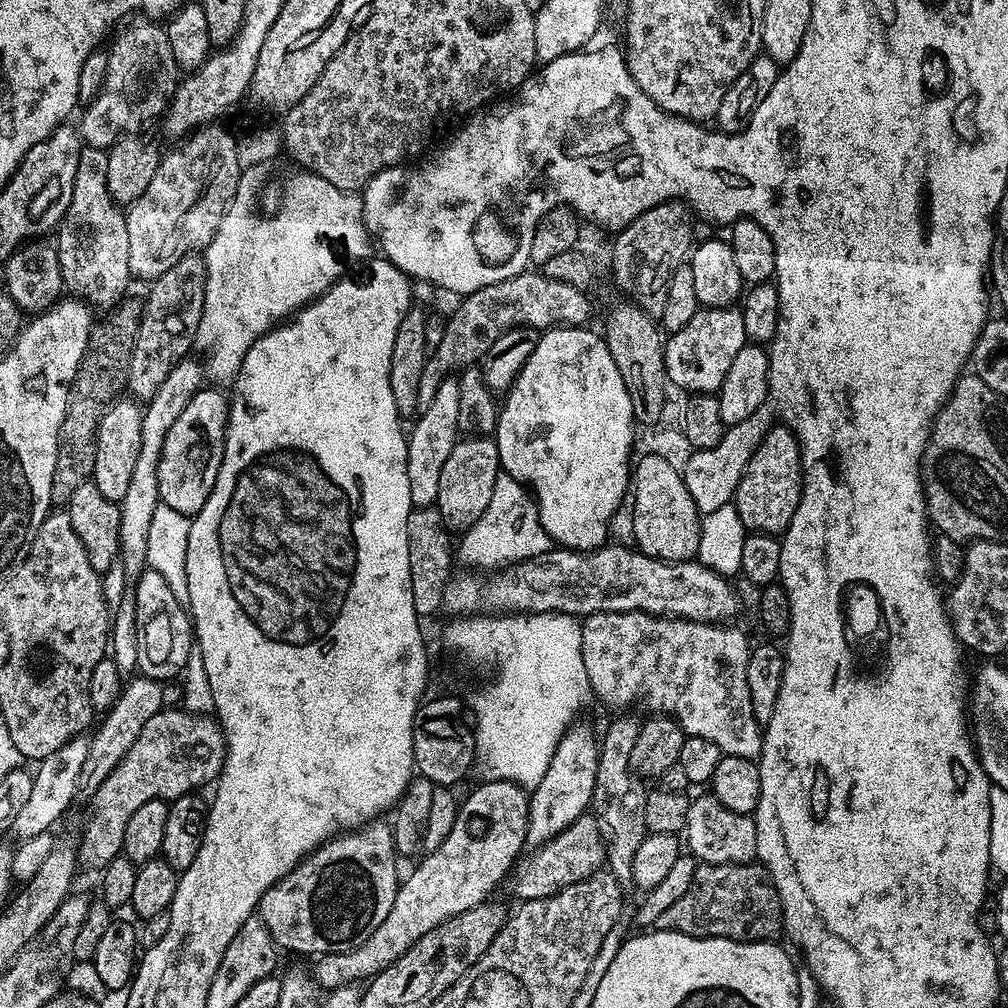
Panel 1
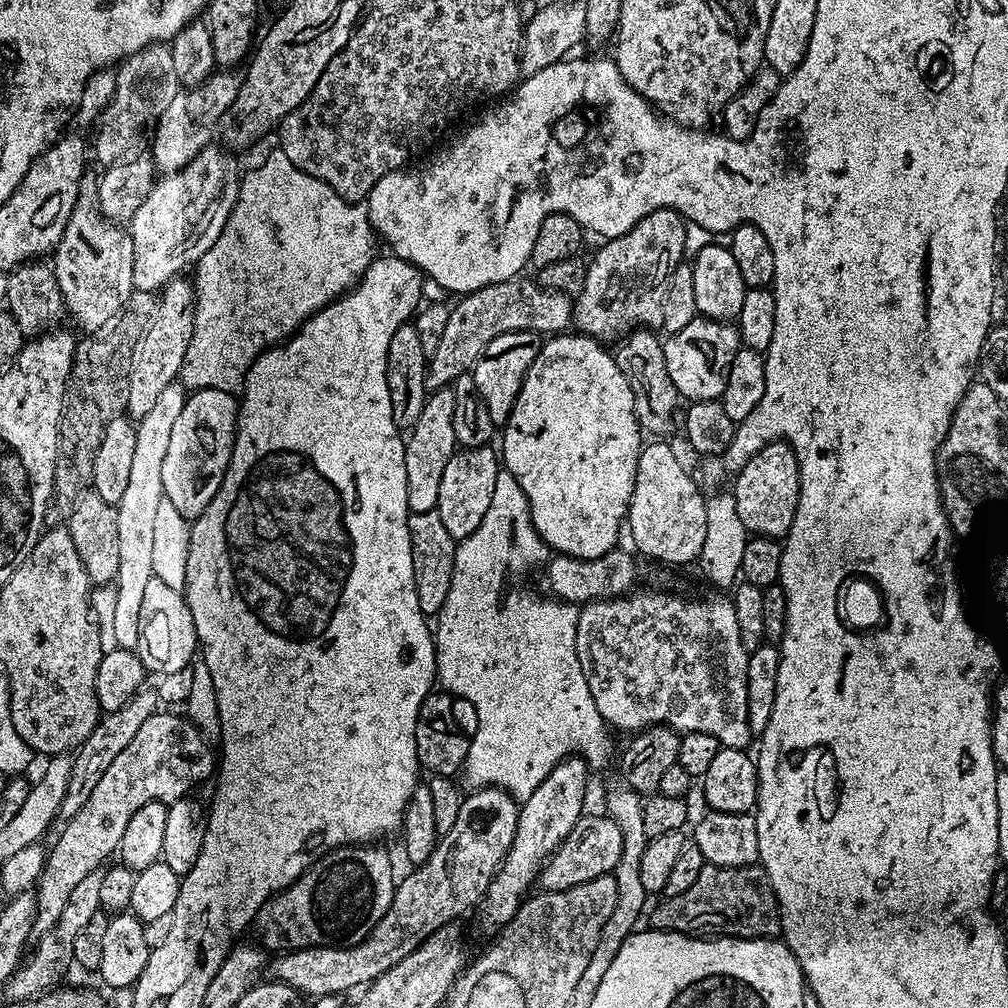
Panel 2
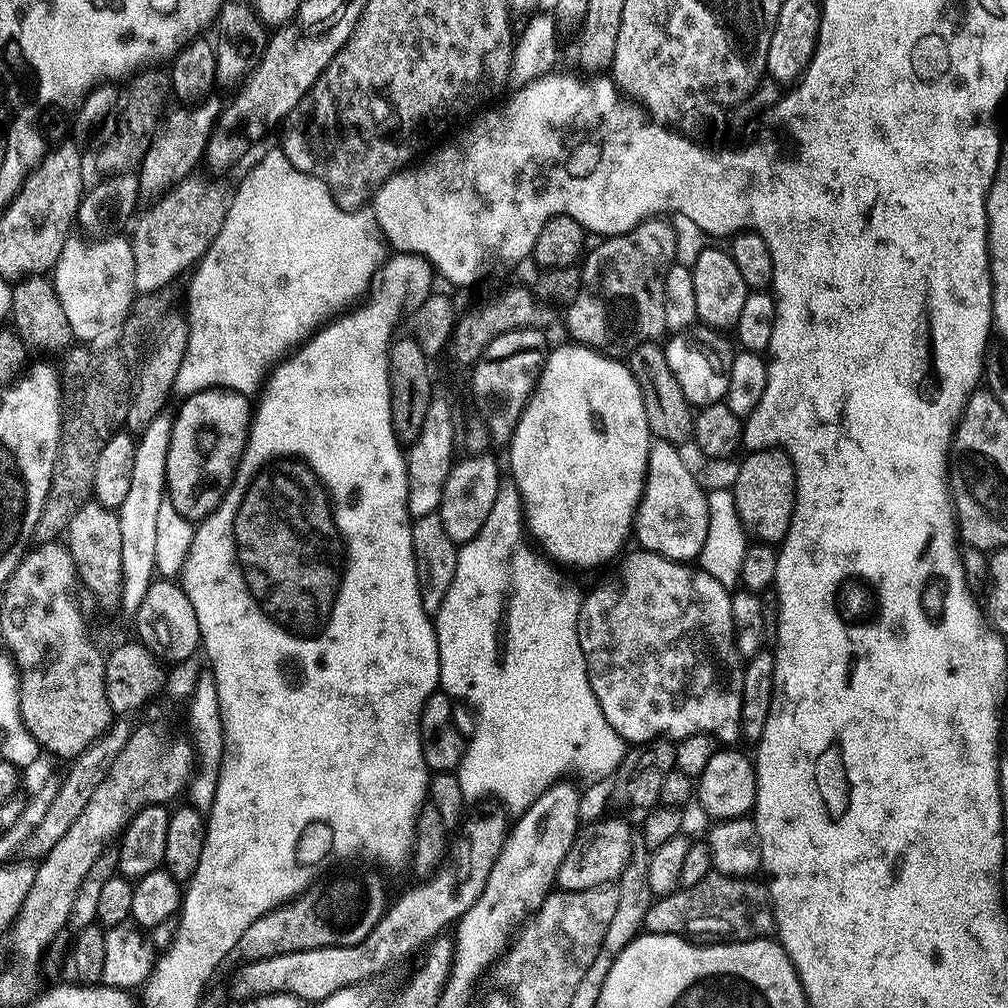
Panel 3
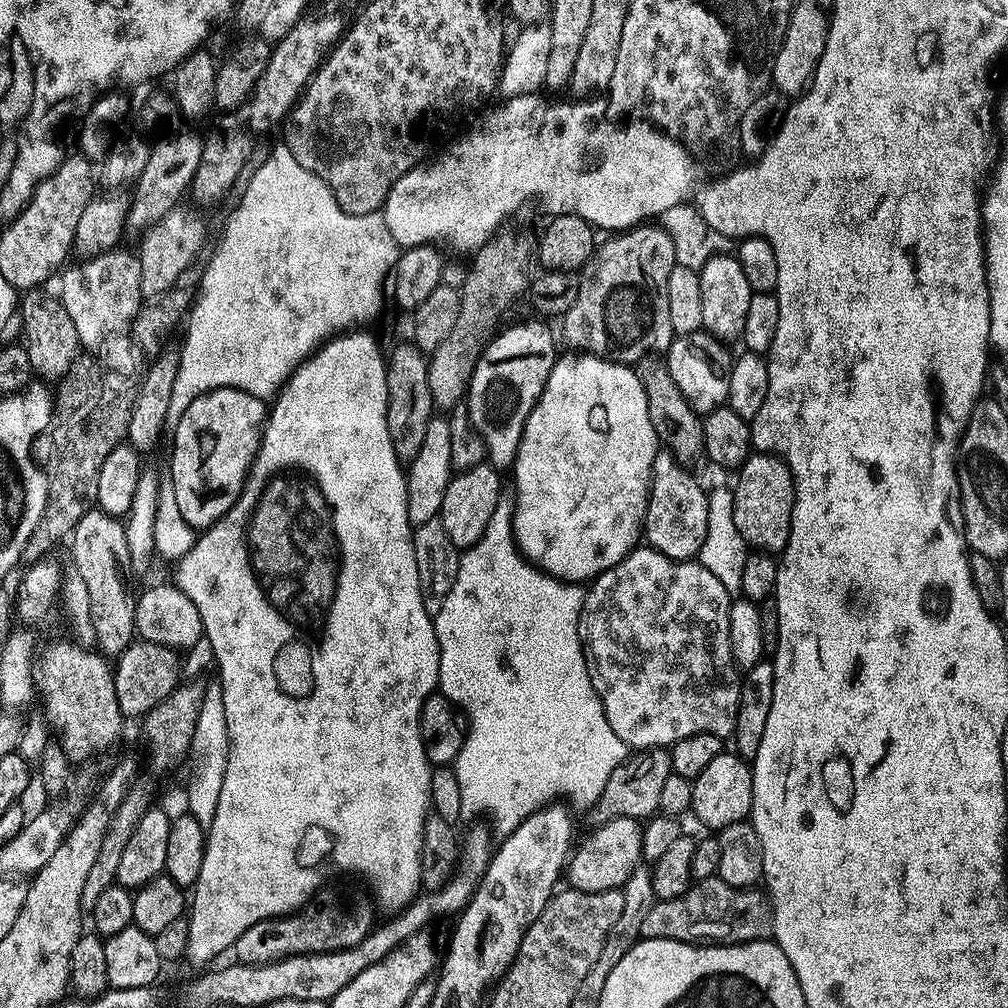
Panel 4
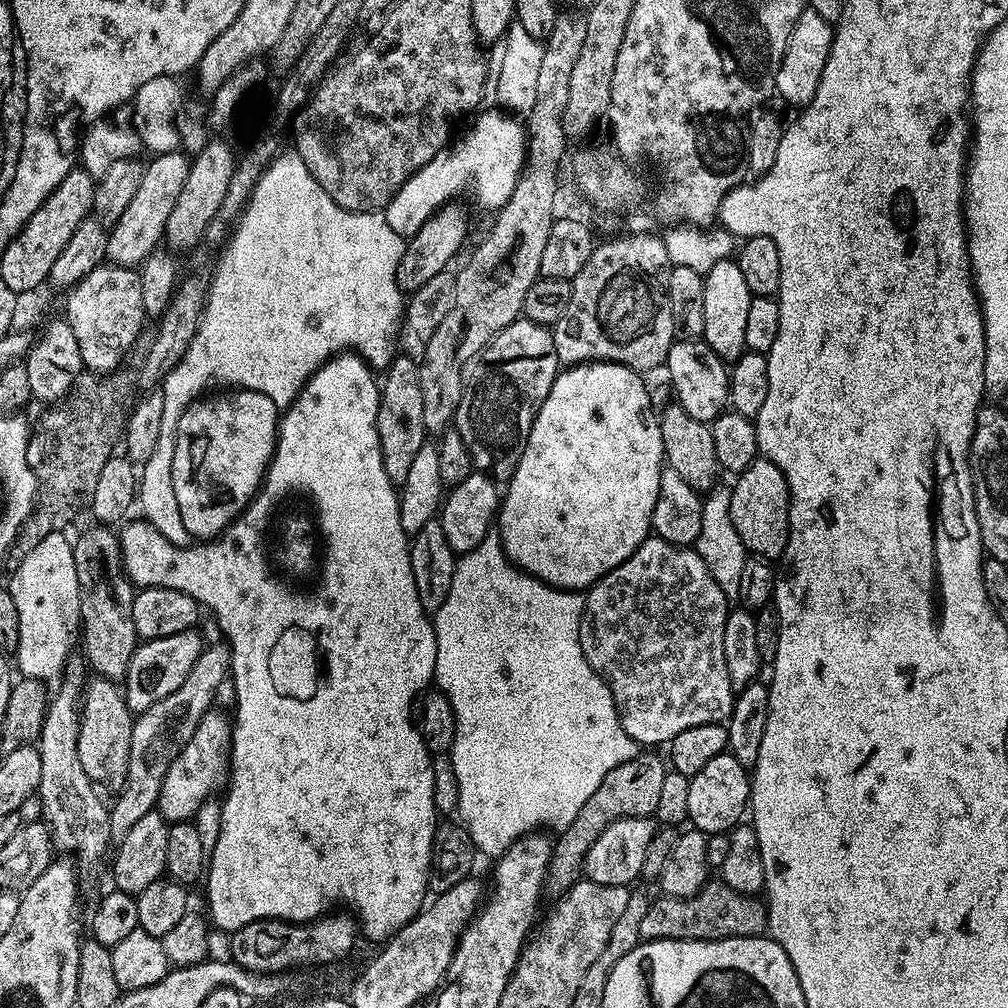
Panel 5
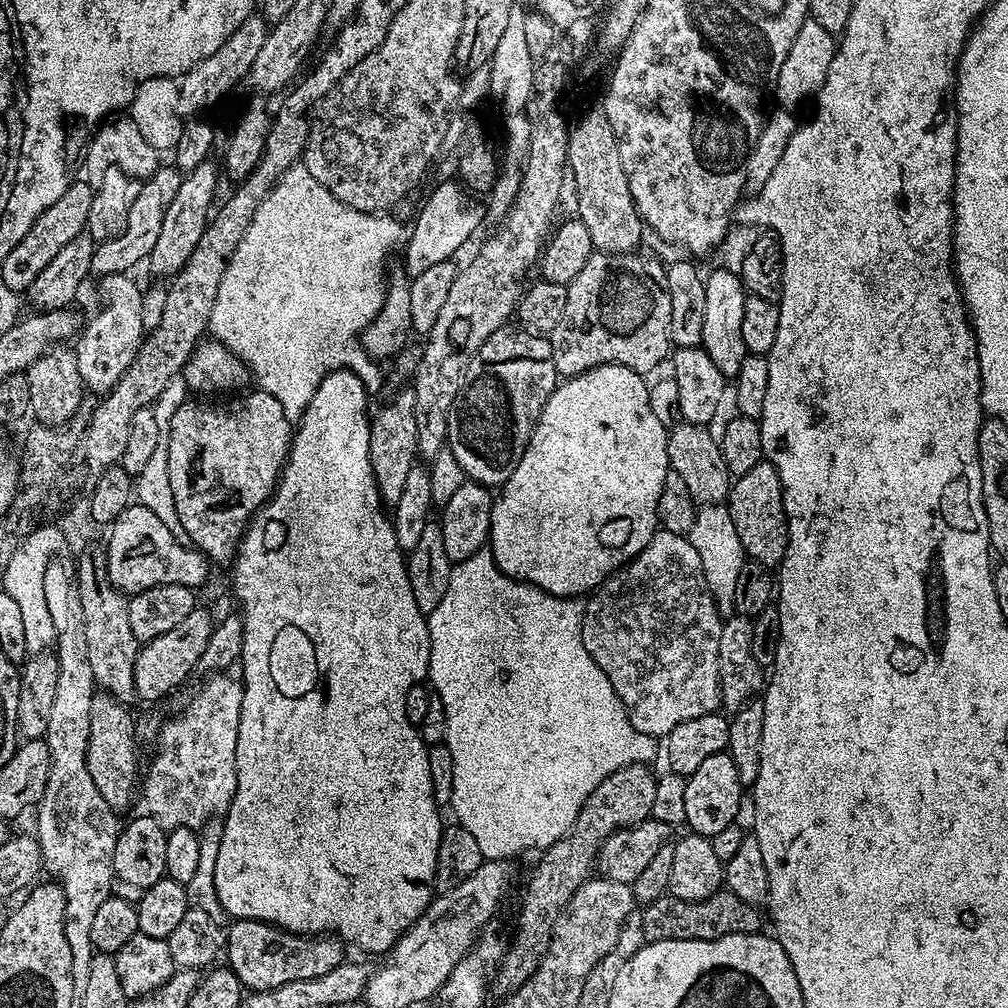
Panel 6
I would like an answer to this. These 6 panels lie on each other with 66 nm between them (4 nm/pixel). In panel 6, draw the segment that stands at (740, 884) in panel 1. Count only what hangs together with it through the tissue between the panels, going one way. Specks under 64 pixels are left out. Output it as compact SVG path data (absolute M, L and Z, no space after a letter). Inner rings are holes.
M721 890L705 900L686 902L666 894L652 904L643 905L642 934L647 943L670 942L671 940L717 940L730 934L757 934L760 928L761 909L754 904L742 902L738 894Z

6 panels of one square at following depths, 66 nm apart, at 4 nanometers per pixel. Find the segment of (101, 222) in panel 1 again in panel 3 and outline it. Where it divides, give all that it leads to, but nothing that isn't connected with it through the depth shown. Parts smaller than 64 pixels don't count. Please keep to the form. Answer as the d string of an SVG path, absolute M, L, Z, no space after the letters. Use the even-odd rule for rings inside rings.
M76 234L69 235L68 241L62 246L62 254L58 258L55 268L50 273L52 285L56 287L58 302L62 302L62 311L70 322L73 337L80 342L92 342L107 332L121 327L132 311L132 304L138 297L134 286L134 250L131 239L112 236L109 240L96 240L87 244L79 240Z

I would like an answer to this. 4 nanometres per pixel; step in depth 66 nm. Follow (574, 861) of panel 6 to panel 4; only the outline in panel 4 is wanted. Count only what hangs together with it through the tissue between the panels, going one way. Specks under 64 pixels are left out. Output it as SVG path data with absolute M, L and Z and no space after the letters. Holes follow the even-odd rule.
M650 748L629 755L627 760L616 767L614 774L606 778L606 786L602 786L602 794L587 809L589 825L599 826L629 816L632 820L643 821L660 812L662 785L666 778L673 775L672 757L668 748Z

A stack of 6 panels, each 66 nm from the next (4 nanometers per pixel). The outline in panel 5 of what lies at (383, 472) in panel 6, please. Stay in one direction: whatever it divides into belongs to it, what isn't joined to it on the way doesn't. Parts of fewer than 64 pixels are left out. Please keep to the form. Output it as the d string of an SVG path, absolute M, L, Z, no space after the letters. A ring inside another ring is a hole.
M397 355L386 369L380 389L380 409L378 410L378 438L384 455L386 474L393 484L406 482L406 473L414 462L418 450L426 443L426 433L422 422L422 382L420 366L408 356Z

